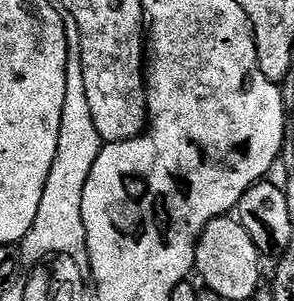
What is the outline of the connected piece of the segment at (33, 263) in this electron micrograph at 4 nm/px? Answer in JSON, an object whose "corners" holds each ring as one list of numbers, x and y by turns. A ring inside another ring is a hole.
{"corners":[[72,18,66,19,66,92,64,109,60,117,60,145,56,149,56,161,52,173,48,173,48,185,44,185,44,197,40,197,39,212,32,229,18,245,22,266,32,269,39,266,46,255,69,256,86,274,90,270,90,254,87,251,87,230,83,221,84,185,88,185,88,173,96,165,96,157,103,149,100,133,92,121,92,108,88,105,88,93,84,93,84,67,80,53,80,29]]}

